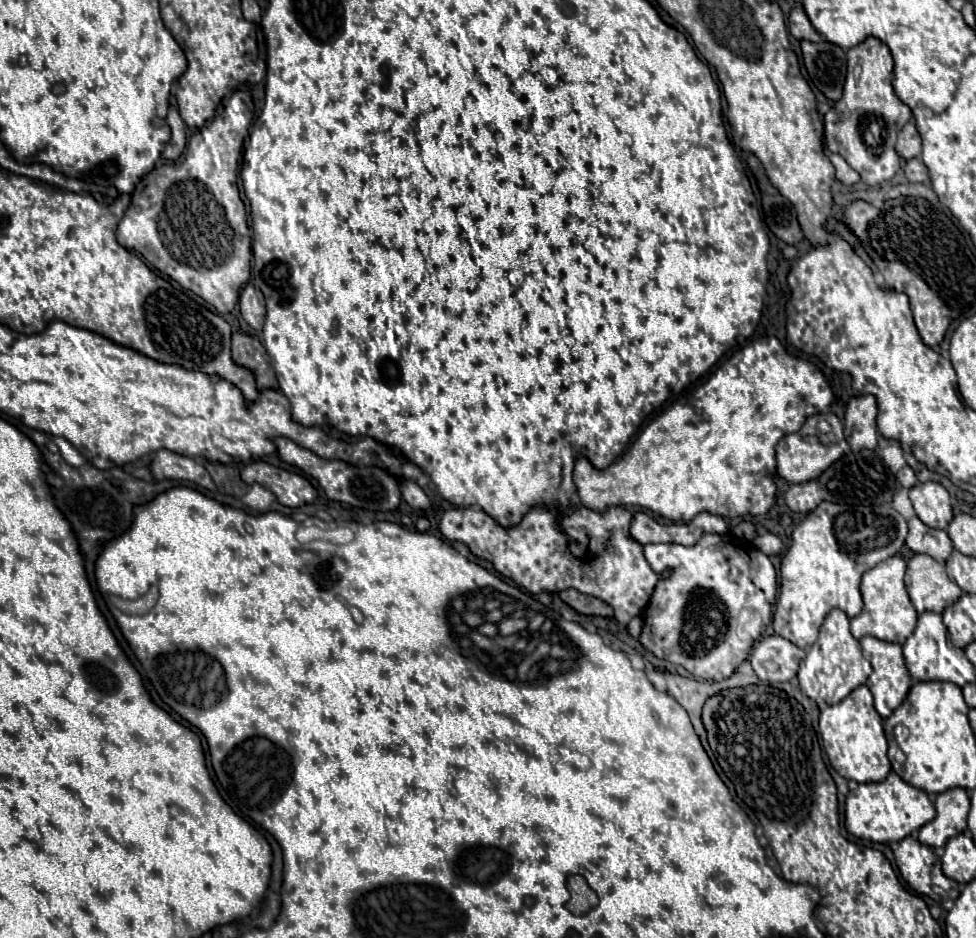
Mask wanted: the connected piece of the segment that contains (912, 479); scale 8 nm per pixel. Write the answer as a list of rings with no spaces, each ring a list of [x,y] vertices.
[[[905,465],[905,467],[897,473],[897,483],[899,483],[901,487],[905,487],[905,489],[911,489],[911,487],[917,483],[917,477],[915,477],[915,473],[913,473],[913,469],[911,469],[909,465]]]

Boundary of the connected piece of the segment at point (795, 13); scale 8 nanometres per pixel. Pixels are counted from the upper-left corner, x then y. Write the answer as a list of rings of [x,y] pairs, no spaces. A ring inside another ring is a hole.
[[[801,5],[793,7],[791,9],[791,15],[789,15],[789,31],[795,39],[807,39],[807,41],[819,41],[821,35],[817,33],[817,29],[811,25],[811,21],[807,19],[807,13]]]

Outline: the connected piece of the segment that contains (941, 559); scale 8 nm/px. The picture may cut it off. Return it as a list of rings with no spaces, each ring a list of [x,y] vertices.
[[[919,517],[909,519],[909,535],[905,543],[913,553],[931,555],[937,563],[945,563],[953,551],[953,543],[947,531],[931,529]]]

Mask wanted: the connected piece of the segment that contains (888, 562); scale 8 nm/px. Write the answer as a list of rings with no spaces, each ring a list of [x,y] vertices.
[[[893,555],[863,573],[861,595],[863,595],[865,607],[863,607],[861,615],[851,619],[851,633],[855,639],[871,635],[881,641],[903,645],[905,639],[913,633],[913,629],[917,625],[917,611],[905,591],[903,575],[905,575],[905,561],[899,555]]]

